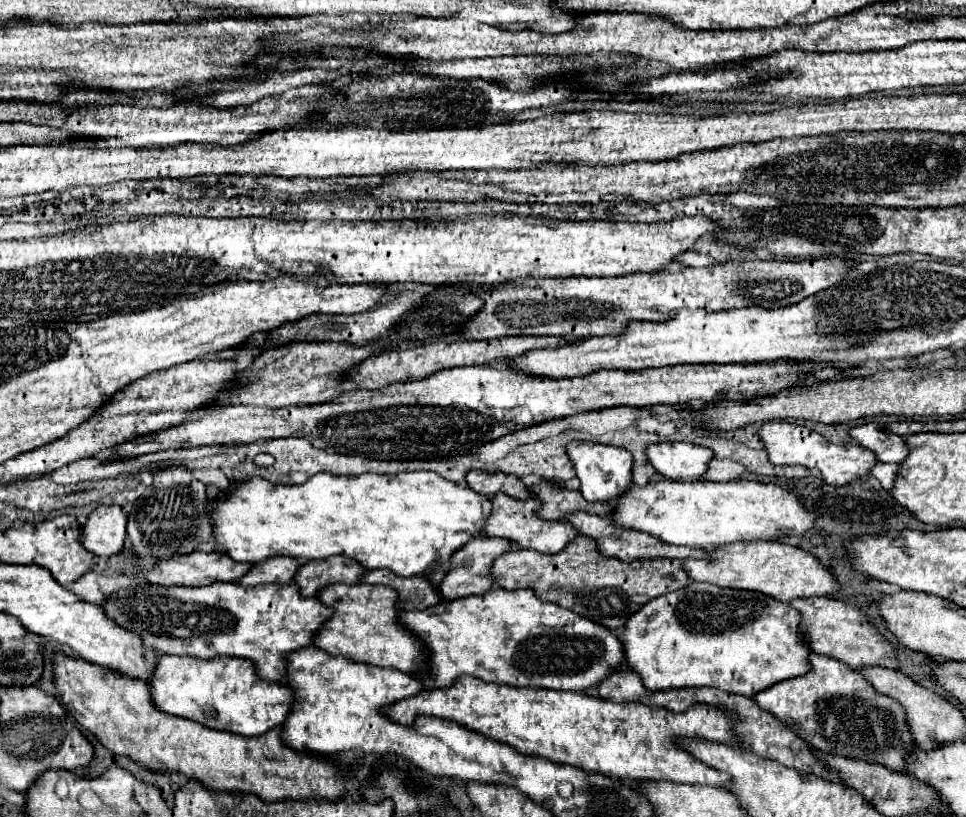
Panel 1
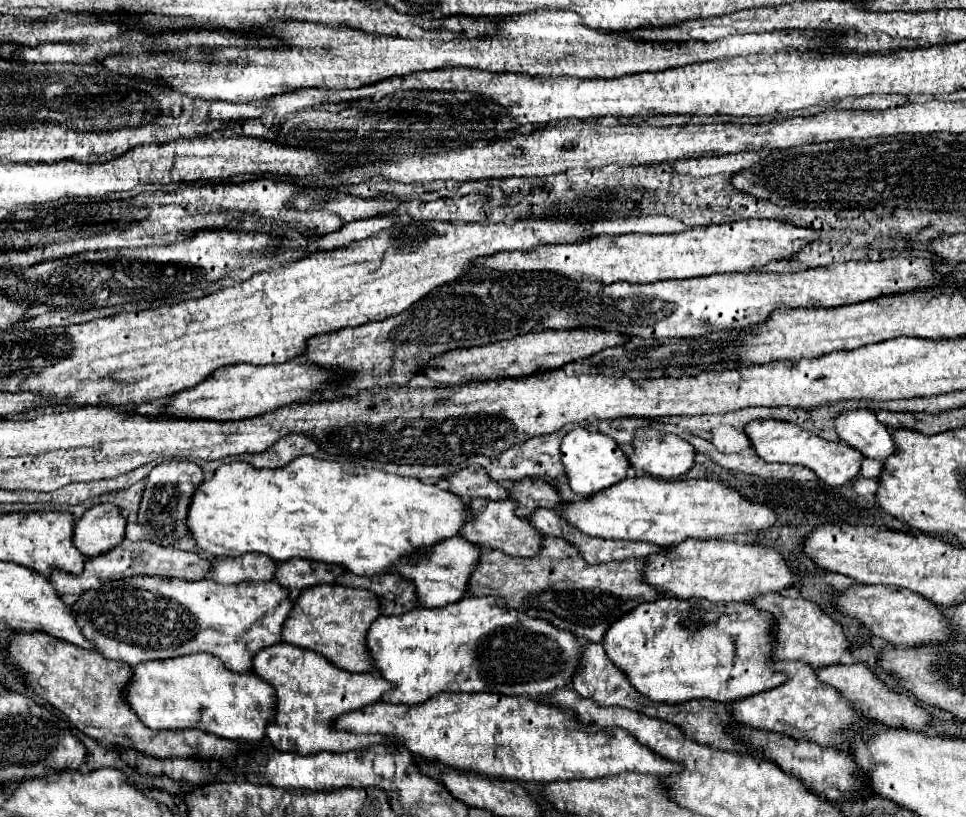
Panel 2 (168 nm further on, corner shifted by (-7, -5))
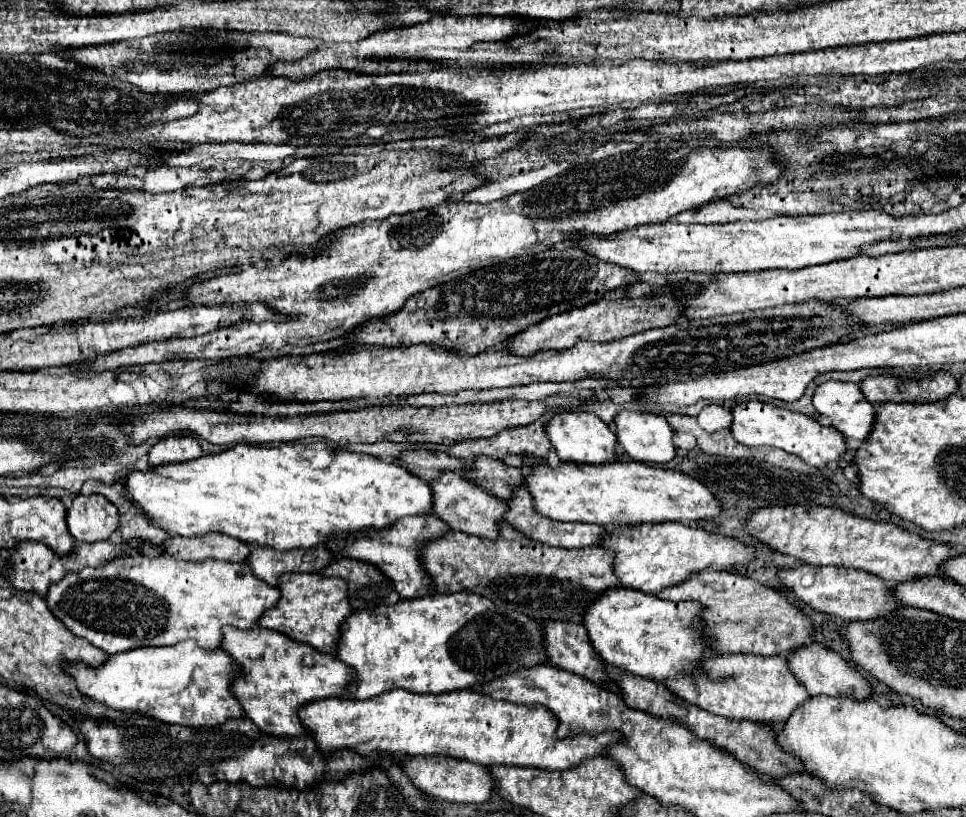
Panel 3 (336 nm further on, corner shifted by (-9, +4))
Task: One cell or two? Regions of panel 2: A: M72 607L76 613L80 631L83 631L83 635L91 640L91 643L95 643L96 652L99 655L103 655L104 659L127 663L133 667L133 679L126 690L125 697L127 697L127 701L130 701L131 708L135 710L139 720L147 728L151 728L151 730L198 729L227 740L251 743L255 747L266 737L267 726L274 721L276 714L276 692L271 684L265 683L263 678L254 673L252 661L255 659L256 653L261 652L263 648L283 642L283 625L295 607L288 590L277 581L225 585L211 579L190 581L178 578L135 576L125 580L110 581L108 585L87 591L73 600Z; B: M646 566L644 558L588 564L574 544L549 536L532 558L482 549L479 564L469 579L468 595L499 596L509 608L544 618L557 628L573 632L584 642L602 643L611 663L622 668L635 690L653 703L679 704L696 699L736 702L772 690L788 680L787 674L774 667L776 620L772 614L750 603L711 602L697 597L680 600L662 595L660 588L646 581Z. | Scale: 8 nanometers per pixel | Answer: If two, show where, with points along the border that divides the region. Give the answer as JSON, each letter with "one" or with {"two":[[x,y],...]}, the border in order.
{"A":{"two":[[132,666],[148,659],[208,652],[232,671],[253,673]]},"B":{"two":[[661,595],[651,601],[639,603],[630,611],[620,616],[606,630],[602,642]]}}

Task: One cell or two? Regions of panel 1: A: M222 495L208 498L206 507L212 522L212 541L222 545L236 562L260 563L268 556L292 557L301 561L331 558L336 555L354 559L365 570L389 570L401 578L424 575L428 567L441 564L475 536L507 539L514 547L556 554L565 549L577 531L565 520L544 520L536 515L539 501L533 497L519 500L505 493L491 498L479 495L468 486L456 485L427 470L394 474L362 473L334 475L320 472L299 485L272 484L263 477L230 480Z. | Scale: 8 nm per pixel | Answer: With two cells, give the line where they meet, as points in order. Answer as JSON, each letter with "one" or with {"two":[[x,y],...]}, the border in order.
{"A":{"two":[[491,498],[490,512],[482,527],[483,535]]}}

